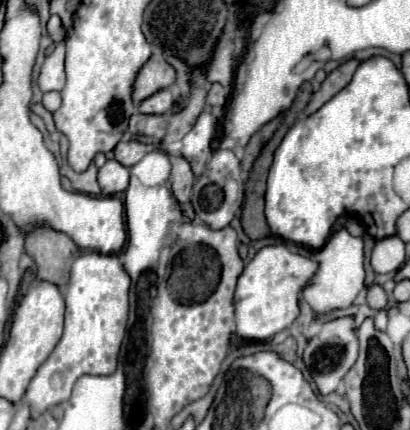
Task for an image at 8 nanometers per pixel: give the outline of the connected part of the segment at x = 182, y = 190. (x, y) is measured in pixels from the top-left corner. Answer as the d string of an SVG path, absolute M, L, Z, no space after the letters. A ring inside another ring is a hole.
M170 155L170 165L172 165L172 171L170 171L168 181L170 181L172 193L178 199L184 215L188 219L194 219L194 211L192 211L192 205L188 201L190 187L192 187L192 181L194 181L194 173L190 169L190 163L180 155Z

